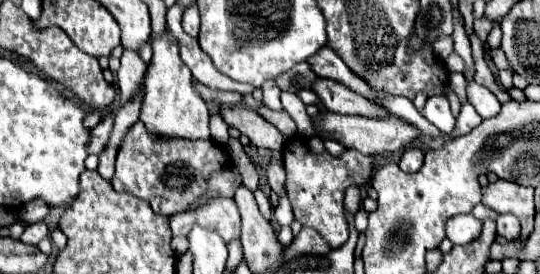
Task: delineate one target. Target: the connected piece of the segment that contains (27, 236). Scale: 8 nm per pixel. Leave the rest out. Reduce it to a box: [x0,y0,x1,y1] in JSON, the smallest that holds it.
[21,221,49,245]

